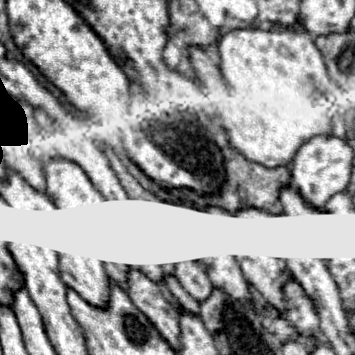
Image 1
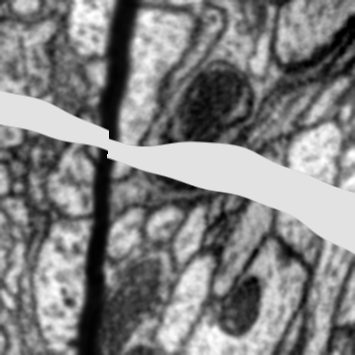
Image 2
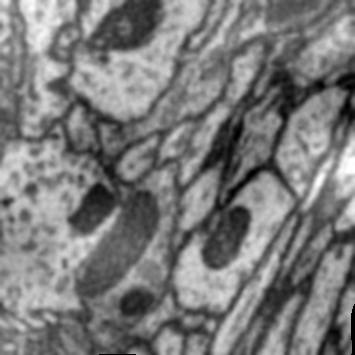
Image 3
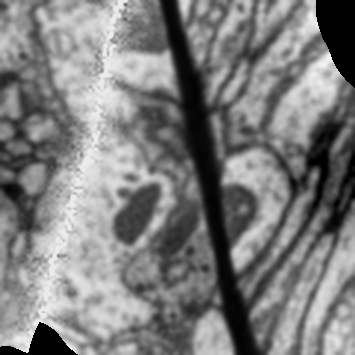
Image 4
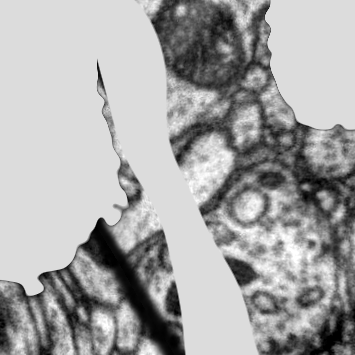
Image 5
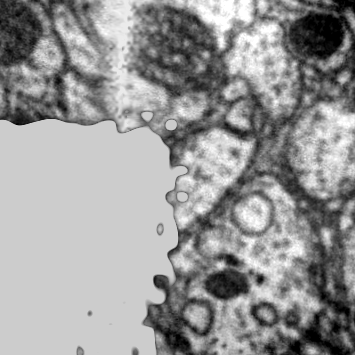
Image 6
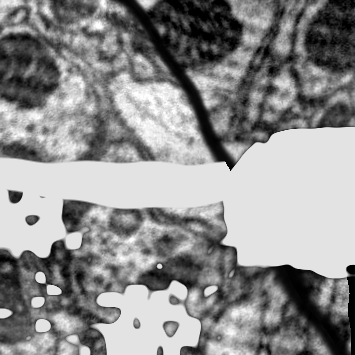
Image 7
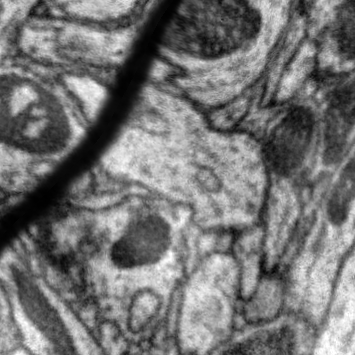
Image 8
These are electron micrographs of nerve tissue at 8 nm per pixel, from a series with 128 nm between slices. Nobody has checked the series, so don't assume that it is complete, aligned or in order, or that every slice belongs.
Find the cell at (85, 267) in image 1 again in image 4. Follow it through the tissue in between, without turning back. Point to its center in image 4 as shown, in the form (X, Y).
(305, 109)

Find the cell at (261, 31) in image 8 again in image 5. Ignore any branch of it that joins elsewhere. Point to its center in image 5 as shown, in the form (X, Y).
(191, 33)

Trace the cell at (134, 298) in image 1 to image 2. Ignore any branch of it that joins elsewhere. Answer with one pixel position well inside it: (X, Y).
(257, 220)

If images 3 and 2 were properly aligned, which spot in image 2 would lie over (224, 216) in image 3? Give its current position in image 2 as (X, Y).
(239, 272)

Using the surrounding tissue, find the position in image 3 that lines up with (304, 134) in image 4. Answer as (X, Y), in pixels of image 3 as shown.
(311, 150)

